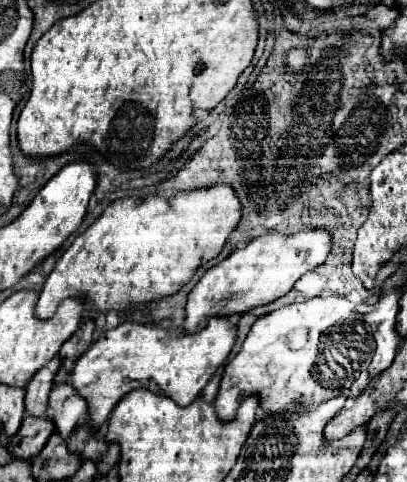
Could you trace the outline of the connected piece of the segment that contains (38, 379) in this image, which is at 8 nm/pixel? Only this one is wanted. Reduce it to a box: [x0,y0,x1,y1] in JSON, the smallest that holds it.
[25,357,59,417]

